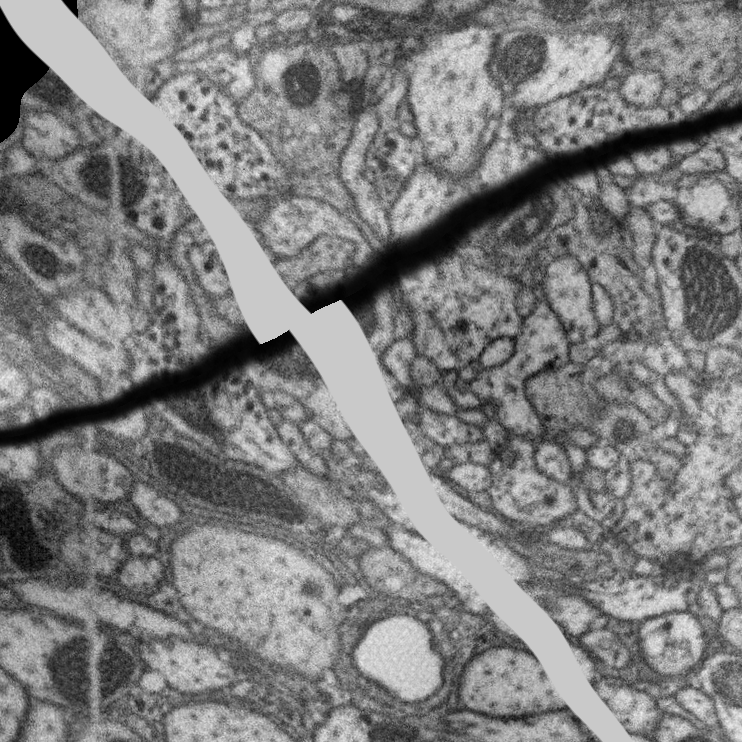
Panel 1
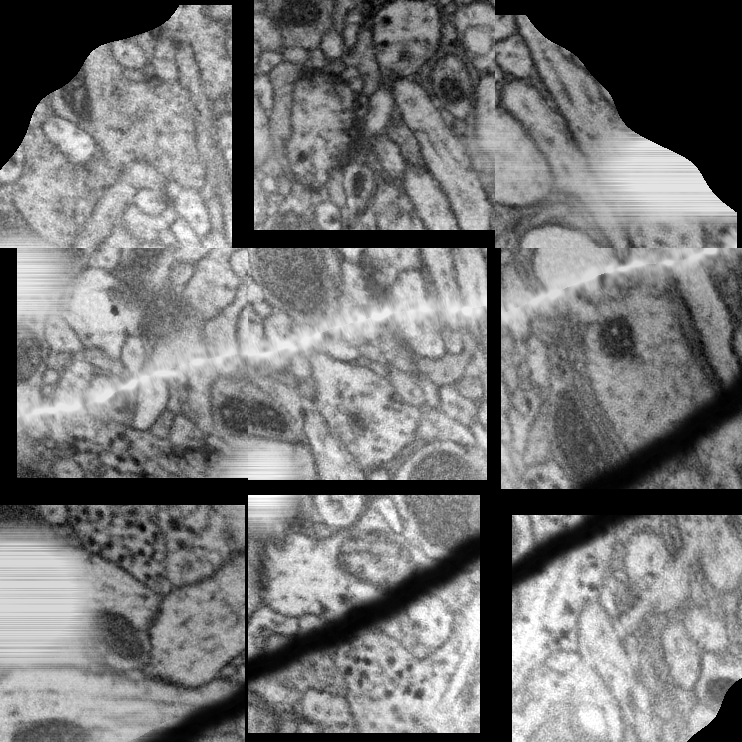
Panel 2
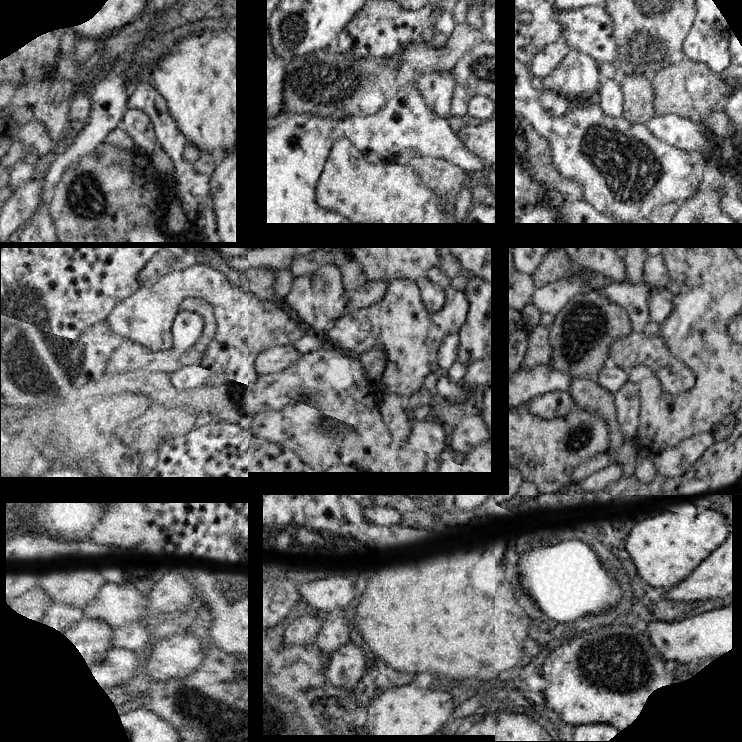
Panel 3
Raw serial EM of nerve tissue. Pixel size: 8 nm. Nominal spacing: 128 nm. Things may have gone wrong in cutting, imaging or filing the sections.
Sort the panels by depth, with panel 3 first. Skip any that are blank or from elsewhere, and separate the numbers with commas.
3, 1, 2

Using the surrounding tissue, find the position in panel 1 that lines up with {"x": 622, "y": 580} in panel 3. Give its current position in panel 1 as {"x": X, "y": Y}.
{"x": 453, "y": 693}

